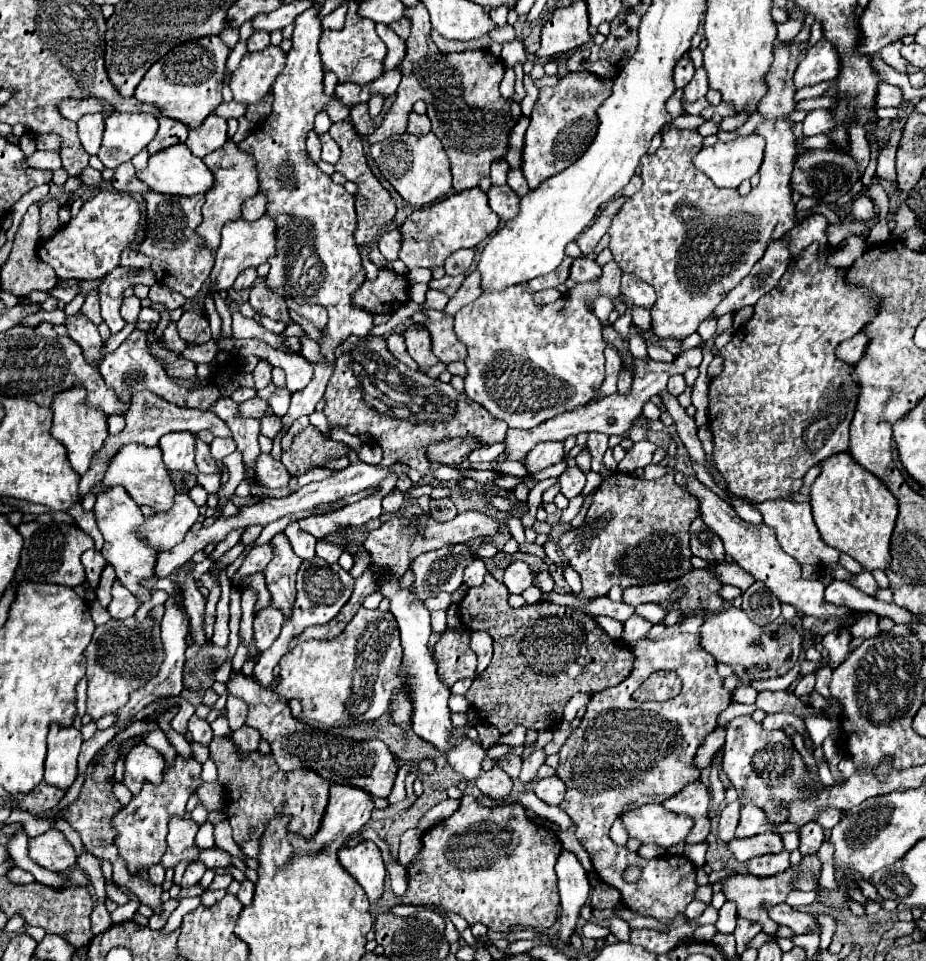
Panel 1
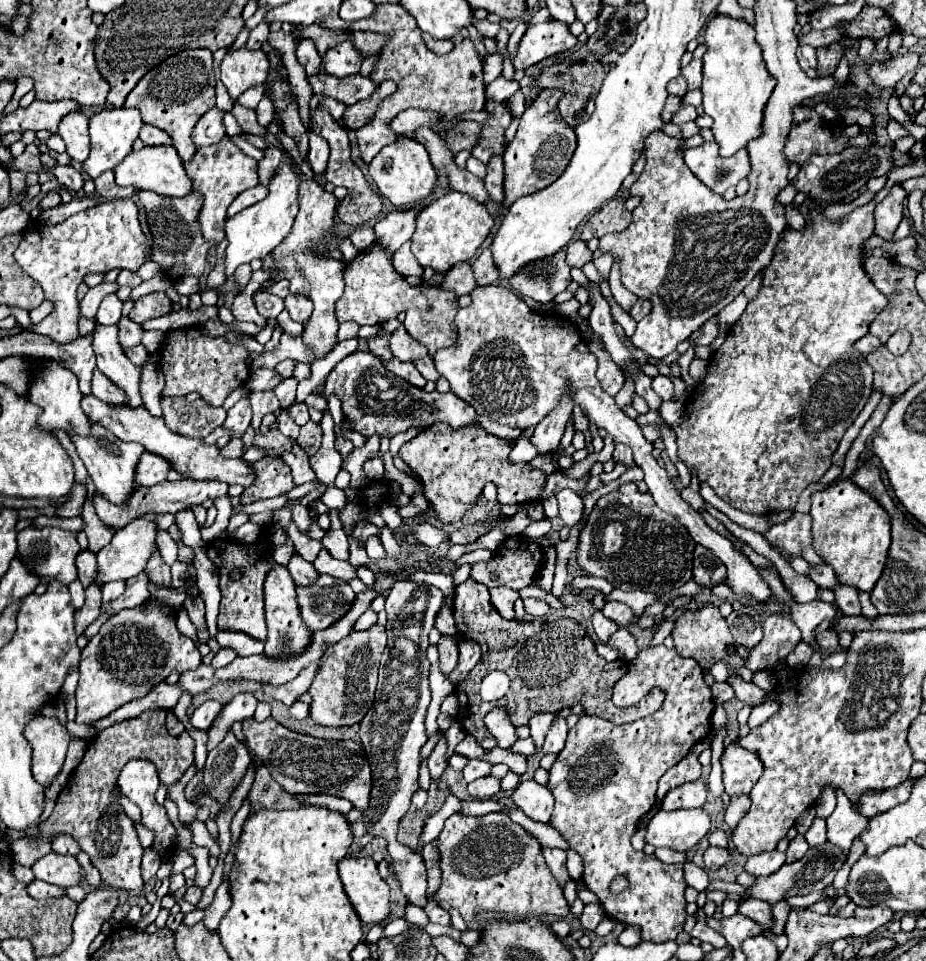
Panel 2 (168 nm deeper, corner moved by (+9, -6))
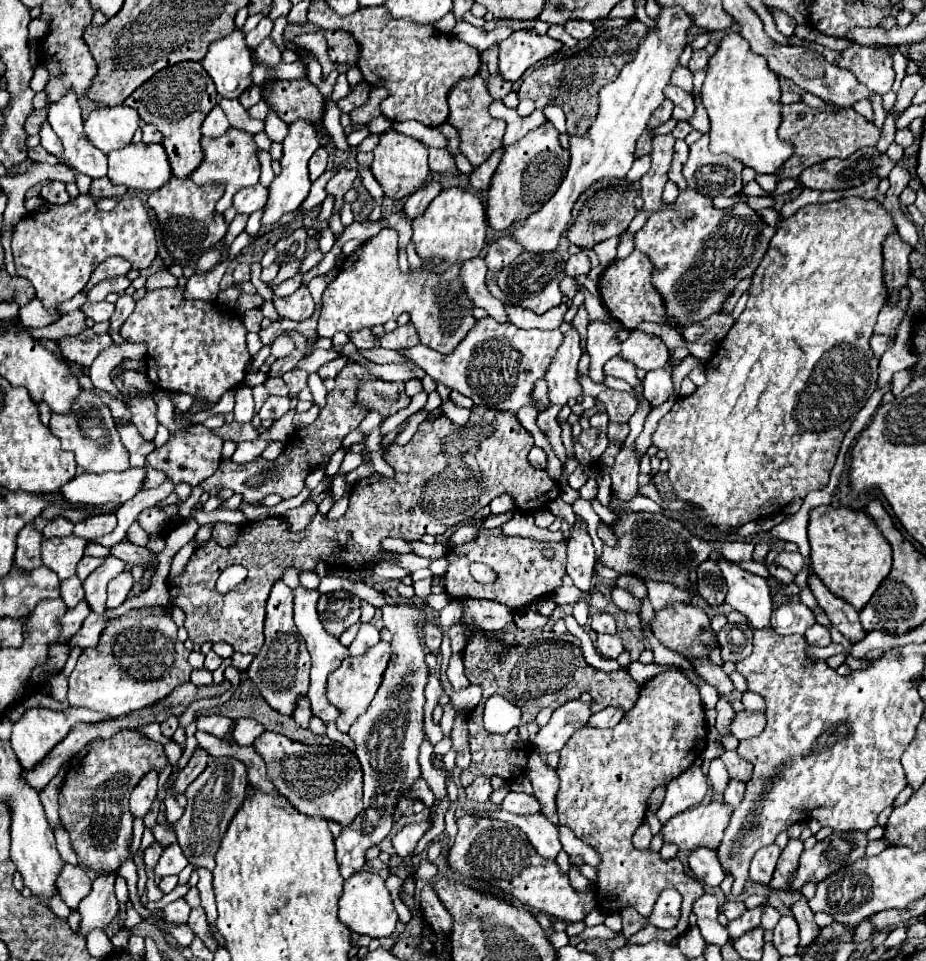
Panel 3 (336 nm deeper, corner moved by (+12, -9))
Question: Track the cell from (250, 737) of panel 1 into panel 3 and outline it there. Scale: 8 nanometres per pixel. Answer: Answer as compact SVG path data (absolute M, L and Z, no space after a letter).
M216 757L208 763L206 771L188 785L186 797L188 805L184 815L174 823L174 831L178 837L178 845L182 847L186 859L194 867L206 867L214 869L216 861L214 855L222 843L224 831L228 829L228 823L236 815L236 811L242 807L248 793L248 771L246 765L234 757Z

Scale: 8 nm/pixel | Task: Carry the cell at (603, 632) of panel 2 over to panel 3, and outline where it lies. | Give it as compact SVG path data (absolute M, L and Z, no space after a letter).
M600 633L596 639L596 649L610 659L616 659L622 653L622 639L618 635L604 635Z

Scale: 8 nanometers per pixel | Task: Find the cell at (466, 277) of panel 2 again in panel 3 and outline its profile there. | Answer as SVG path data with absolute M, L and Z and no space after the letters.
M482 257L470 259L462 265L460 269L460 283L464 285L464 291L468 297L472 297L476 307L486 309L492 317L496 317L498 321L508 321L502 303L490 295L488 287L484 285L484 275L486 275L486 263Z

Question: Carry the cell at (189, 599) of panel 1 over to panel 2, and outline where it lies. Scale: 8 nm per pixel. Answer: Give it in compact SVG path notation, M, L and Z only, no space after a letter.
M159 552L151 554L143 572L147 572L151 582L157 582L157 584L163 584L165 588L171 588L171 572L169 572L169 566L163 562Z

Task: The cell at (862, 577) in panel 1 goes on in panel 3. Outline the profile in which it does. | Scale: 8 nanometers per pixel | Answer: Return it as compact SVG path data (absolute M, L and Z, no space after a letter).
M780 553L776 557L776 563L780 563L782 567L786 567L788 571L792 571L794 575L798 575L804 569L804 557L800 553Z

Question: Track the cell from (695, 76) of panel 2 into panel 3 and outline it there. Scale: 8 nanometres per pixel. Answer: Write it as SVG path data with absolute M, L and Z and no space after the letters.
M694 51L688 69L690 69L692 73L696 73L696 71L706 69L706 63L708 63L708 53L706 53L706 51Z

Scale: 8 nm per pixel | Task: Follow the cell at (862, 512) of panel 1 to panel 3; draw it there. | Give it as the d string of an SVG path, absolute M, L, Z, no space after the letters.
M814 507L810 509L808 539L812 549L812 571L834 595L846 599L856 611L860 611L892 567L890 543L884 535L880 535L880 529L872 523L872 517L866 515L866 511L856 511L850 507Z

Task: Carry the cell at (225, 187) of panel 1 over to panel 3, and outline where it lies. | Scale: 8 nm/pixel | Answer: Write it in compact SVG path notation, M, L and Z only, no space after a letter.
M228 129L222 137L218 139L202 139L202 151L204 159L196 171L190 173L188 179L196 183L196 187L206 187L206 185L222 185L224 195L216 205L216 213L224 213L228 207L232 207L232 197L236 191L256 185L260 179L260 163L256 157L256 143L252 141L252 135L246 131L238 129Z

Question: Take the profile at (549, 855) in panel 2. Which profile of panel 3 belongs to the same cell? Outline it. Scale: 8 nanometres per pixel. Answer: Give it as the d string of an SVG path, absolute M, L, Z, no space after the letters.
M496 809L496 811L476 811L472 813L476 817L496 817L496 819L502 819L506 823L512 823L512 825L518 825L528 841L532 843L532 847L538 851L538 855L542 859L556 859L558 853L562 851L560 847L560 841L558 841L558 831L556 831L556 825L550 823L544 815L512 815L504 809Z

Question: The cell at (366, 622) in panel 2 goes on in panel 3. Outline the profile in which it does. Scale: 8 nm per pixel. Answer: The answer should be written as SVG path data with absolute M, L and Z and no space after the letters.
M364 623L356 635L356 639L352 641L352 645L348 647L352 655L362 655L368 647L376 645L380 641L380 633L372 623Z

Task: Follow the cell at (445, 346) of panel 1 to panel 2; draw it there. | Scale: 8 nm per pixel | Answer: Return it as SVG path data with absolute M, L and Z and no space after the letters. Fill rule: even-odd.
M373 242L367 248L363 248L357 258L345 266L343 272L345 280L345 292L335 302L335 316L339 322L357 322L363 324L383 324L391 318L397 318L397 314L406 313L405 328L407 332L417 338L423 346L429 348L429 356L433 356L435 350L453 346L457 342L457 328L455 328L455 314L459 310L457 296L451 290L445 290L441 286L410 286L407 280L393 268L393 254L381 248L381 244ZM357 308L357 316L353 316L351 310ZM363 308L363 312L361 312Z

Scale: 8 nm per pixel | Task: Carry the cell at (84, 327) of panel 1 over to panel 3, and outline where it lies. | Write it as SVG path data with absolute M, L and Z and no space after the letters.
M78 195L66 205L28 213L14 229L12 255L18 275L28 277L48 313L62 315L58 305L80 293L104 259L128 255L136 271L148 269L156 257L156 235L148 211L138 197L122 197L112 211L98 211L90 195Z

